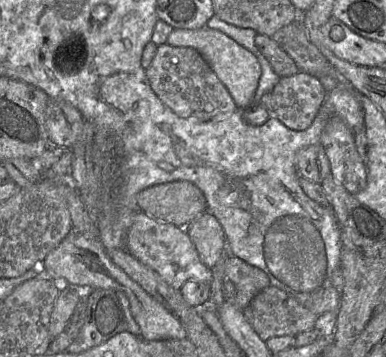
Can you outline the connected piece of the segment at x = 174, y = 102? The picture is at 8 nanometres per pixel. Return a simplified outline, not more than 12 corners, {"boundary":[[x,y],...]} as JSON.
{"boundary":[[158,46],[146,76],[180,118],[238,109],[191,47]]}

